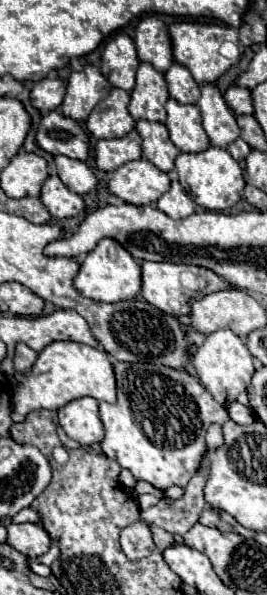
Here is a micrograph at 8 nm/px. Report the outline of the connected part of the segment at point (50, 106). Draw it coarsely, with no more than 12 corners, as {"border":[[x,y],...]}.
{"border":[[41,79],[31,103],[43,115],[59,109],[65,97],[61,79]]}

